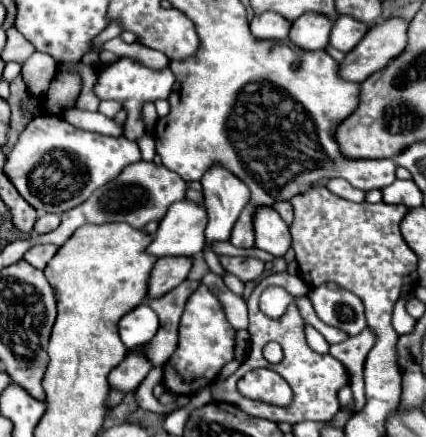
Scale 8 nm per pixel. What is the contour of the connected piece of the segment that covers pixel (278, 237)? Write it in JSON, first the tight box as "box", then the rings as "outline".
{"box":[255,208,291,258],"outline":[[[261,208],[255,214],[255,246],[273,258],[283,258],[291,248],[289,226],[273,208]]]}

